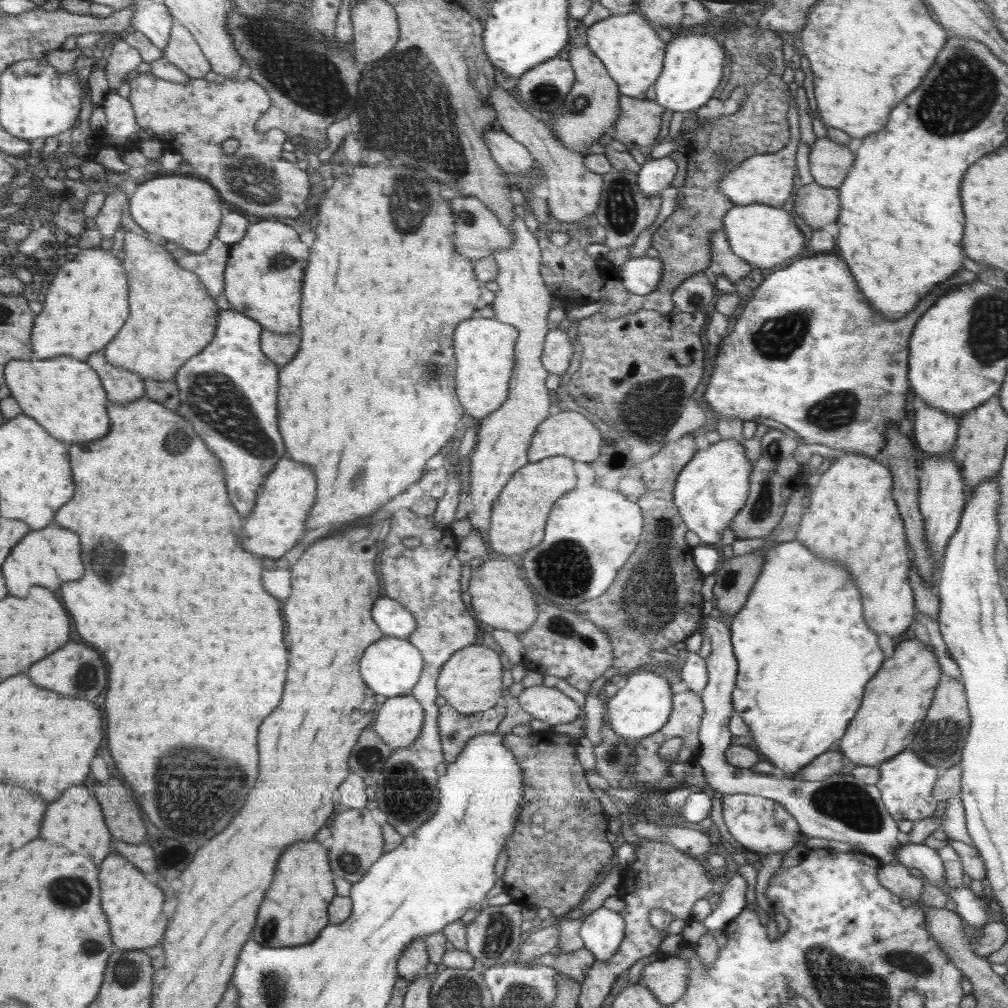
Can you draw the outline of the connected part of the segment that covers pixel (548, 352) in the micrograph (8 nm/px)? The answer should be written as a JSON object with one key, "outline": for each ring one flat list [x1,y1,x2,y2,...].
{"outline":[[558,324,548,332,543,344,542,361,547,372,563,375,570,366,570,359,574,354,574,347,568,333]]}

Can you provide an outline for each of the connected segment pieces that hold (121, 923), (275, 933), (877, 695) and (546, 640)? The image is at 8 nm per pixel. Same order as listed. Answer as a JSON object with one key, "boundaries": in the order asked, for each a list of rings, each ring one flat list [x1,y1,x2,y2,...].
{"boundaries":[[[112,852,98,866,104,868,104,872,100,872,100,884,104,884,104,908,108,908,109,927,116,950,147,950,158,944,168,924,168,916,162,910,162,890,148,882,142,870,120,853]],[[316,840,292,844,284,856,280,856,280,868,276,868,276,880,272,880,272,892,260,908,260,920,256,922,254,940,270,948,295,947,311,943,319,932,330,924,328,911,338,892,334,892,332,872,328,864,328,852]],[[916,637,898,644,892,657,885,659,880,670,866,683,860,709,841,738,839,749,845,758,856,765,878,766,907,749,908,745,914,744,915,734,920,730,932,705,935,687,942,675,934,651,925,648]],[[542,602,536,605,536,610,538,610,538,615,534,624,526,630,526,633,516,635,525,650,522,654,524,667,526,670,537,671,542,675,549,674,564,678,572,686,578,688,580,692,588,695,592,683,612,666,612,661,614,660,612,644,608,640,608,634,598,630,599,626,591,620,586,620,582,616,575,614,571,608,564,610,561,606,556,606,556,604]]]}

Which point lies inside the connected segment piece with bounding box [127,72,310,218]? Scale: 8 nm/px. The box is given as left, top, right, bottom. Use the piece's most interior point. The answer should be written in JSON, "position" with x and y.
{"position":[193,118]}

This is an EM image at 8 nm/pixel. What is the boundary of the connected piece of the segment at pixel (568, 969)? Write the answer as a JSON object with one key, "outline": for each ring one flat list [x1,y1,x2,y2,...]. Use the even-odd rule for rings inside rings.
{"outline":[[582,947,576,952,561,952,560,954,547,952,522,964,524,967,536,967,536,965,538,968,553,967,557,972,564,973,570,979,582,984,591,971,594,961,596,960,592,952]]}

